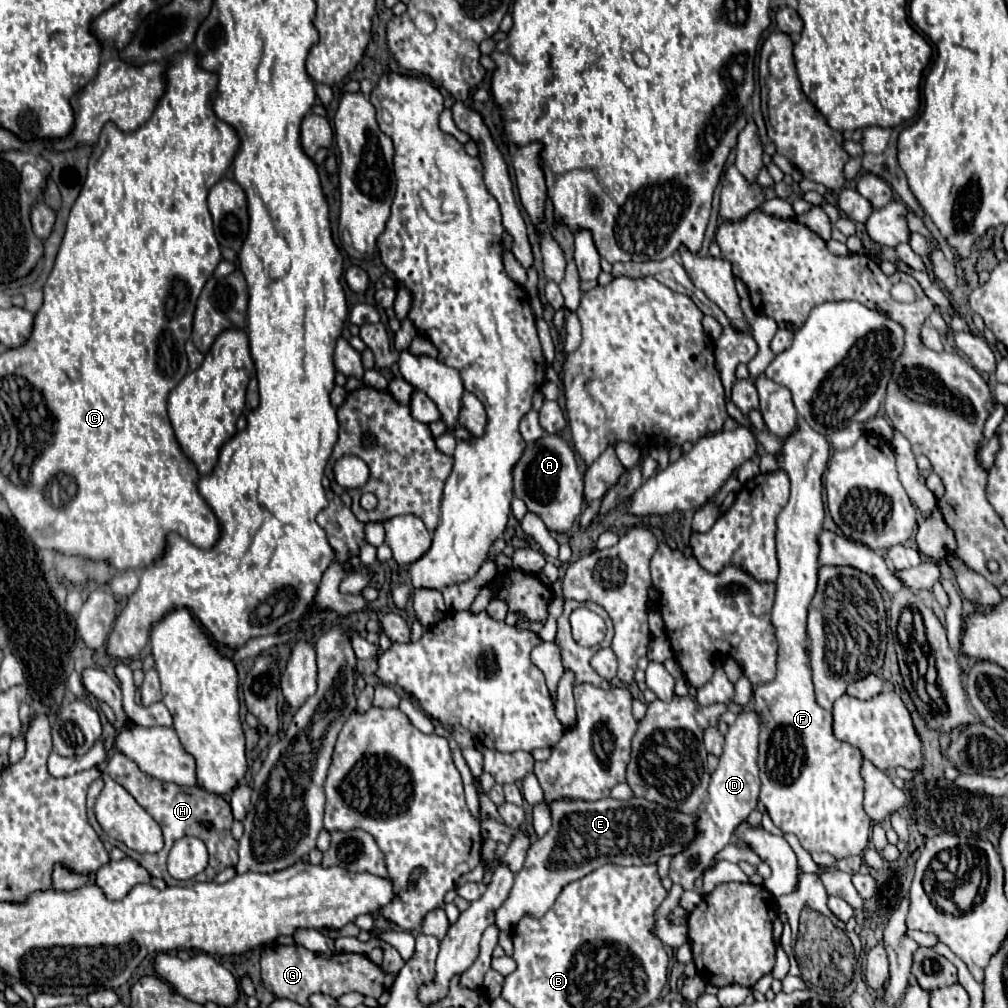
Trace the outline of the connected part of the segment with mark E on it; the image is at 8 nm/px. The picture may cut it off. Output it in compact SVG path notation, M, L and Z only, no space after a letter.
M533 772L523 780L523 798L529 804L545 804L551 812L553 824L543 838L531 844L523 870L517 872L507 902L497 910L495 926L505 932L511 932L513 926L517 926L521 918L525 918L525 914L539 920L545 910L553 906L555 898L569 882L575 882L605 864L637 866L645 862L657 862L663 854L673 856L677 854L677 850L685 850L685 842L693 838L695 816L665 810L655 802L645 802L645 798L629 798L625 802L613 798L601 798L597 802L547 802L543 788L539 786L537 776Z

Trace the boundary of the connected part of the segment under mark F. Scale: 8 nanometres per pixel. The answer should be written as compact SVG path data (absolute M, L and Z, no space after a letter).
M801 416L797 418L797 430L781 440L781 452L775 454L779 470L789 476L791 496L787 506L777 518L777 556L779 556L779 578L773 606L775 636L779 642L779 664L777 678L765 686L755 688L755 712L759 716L759 776L761 794L759 800L767 808L773 824L781 832L791 832L799 838L807 852L829 852L835 858L863 854L869 844L871 818L863 810L863 754L857 746L839 742L833 736L833 716L815 702L811 668L807 658L807 606L817 586L817 534L823 528L823 500L821 500L821 474L829 460L829 442L823 434L817 434Z

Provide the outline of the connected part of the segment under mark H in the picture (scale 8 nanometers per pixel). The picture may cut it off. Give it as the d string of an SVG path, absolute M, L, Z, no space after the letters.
M115 752L113 756L109 756L107 766L105 766L105 774L111 776L115 782L119 782L123 788L127 788L127 792L155 818L155 822L157 822L157 824L161 826L161 830L163 830L165 846L163 846L163 850L157 852L157 854L139 854L139 852L133 852L133 850L125 848L121 842L109 838L109 836L101 830L101 826L99 826L97 820L95 820L95 812L93 812L93 804L95 804L99 792L101 792L101 788L103 788L103 780L101 780L101 778L95 780L95 782L89 786L89 792L87 792L87 814L89 814L89 820L91 820L95 832L99 834L101 840L107 840L107 842L111 842L113 846L119 846L127 856L131 856L131 858L135 858L137 862L141 862L141 866L145 866L151 876L163 878L163 880L167 882L167 886L185 884L185 882L179 882L179 880L171 878L171 874L167 872L167 866L165 866L169 848L171 848L179 838L183 838L183 836L201 838L201 840L205 842L207 850L209 850L209 866L207 866L201 874L197 874L197 876L193 878L193 882L209 882L209 880L213 880L223 868L237 864L237 840L235 840L233 834L231 834L233 814L231 814L231 806L229 806L229 802L227 802L225 798L215 796L215 794L209 794L209 792L205 792L205 790L201 790L201 788L197 788L197 786L187 788L187 786L177 786L177 784L173 784L173 782L161 782L161 780L157 780L157 778L151 778L151 776L143 774L143 772L139 770L139 766L137 766L133 760L125 758L121 752Z

